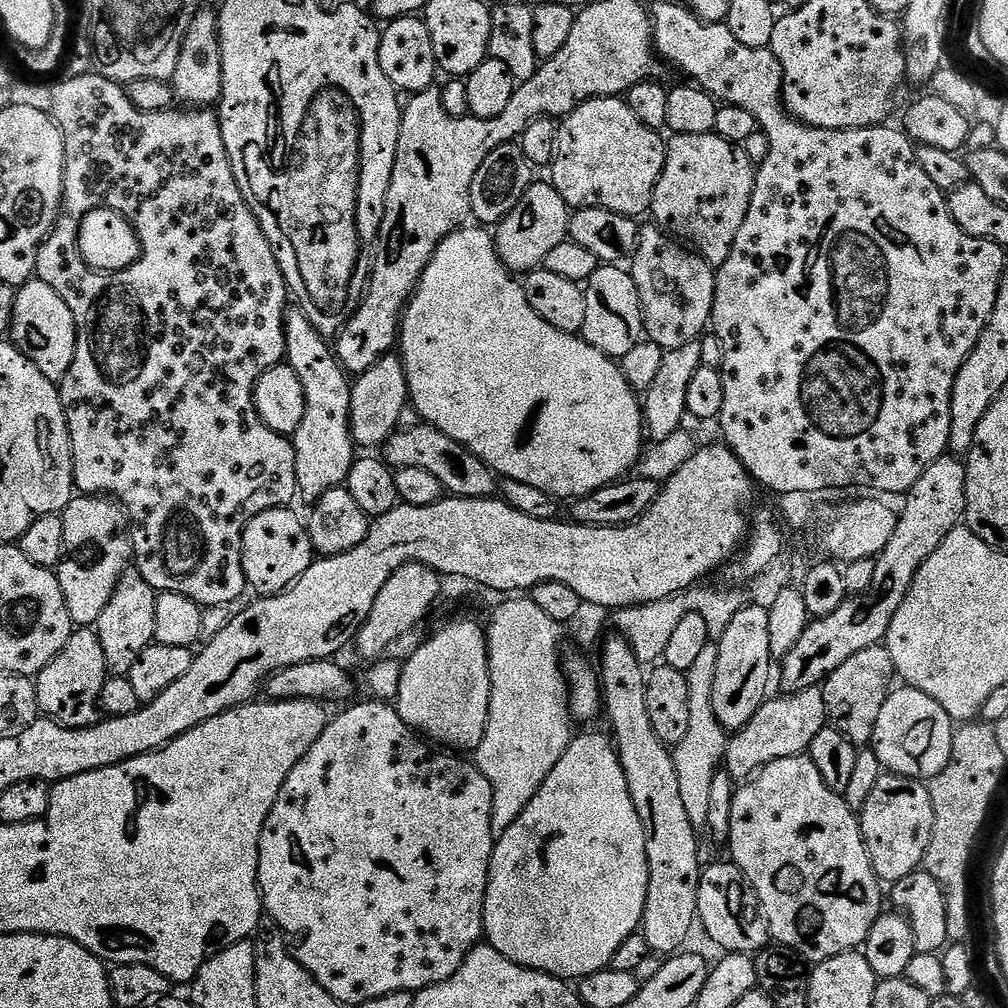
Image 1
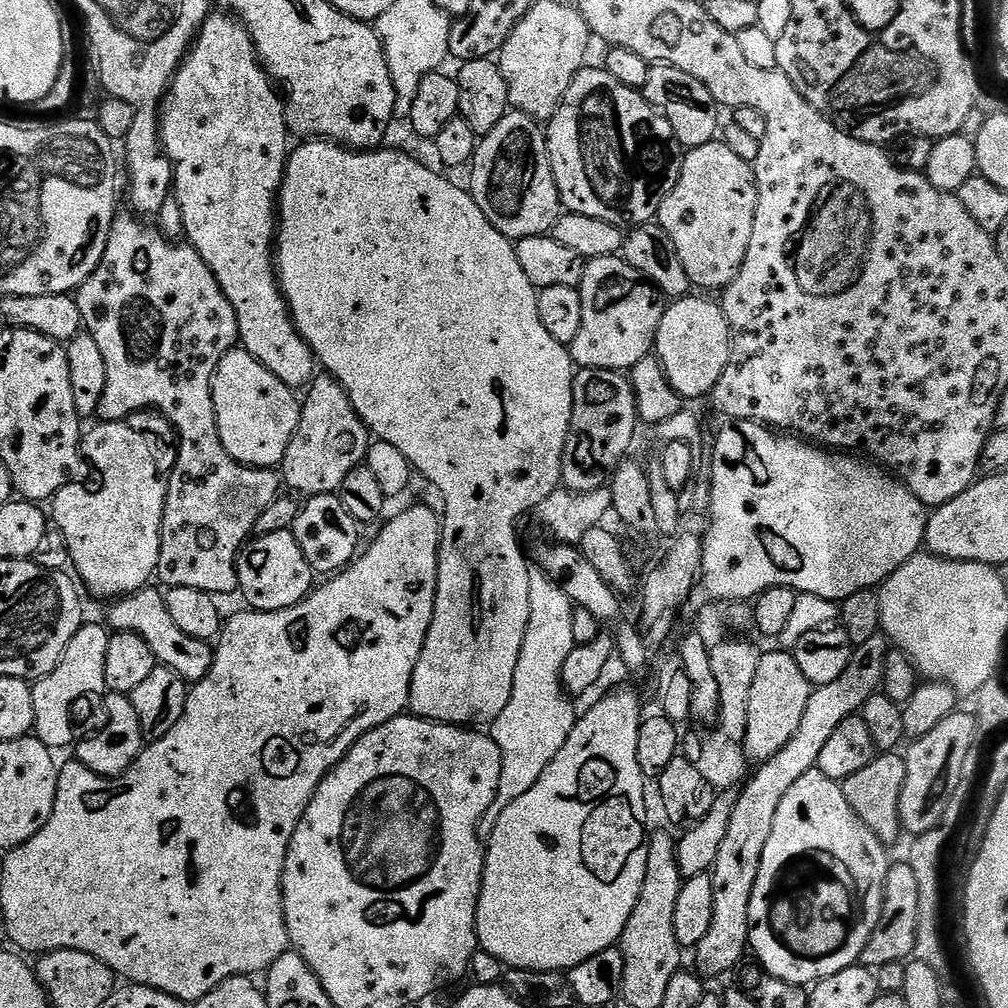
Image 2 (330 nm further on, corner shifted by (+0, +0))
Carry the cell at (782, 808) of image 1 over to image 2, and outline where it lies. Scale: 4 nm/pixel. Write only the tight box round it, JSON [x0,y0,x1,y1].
[748,767,890,986]

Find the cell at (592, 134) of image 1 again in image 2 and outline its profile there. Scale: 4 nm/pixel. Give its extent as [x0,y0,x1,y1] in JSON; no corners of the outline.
[546,66,686,226]

